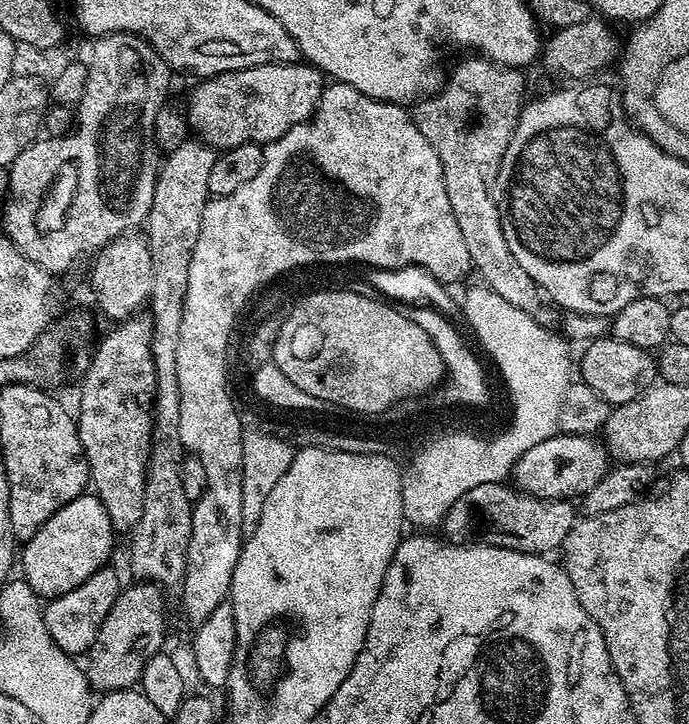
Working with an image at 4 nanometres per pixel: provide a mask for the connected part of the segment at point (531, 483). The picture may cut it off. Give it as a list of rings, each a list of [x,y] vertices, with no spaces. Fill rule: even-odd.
[[[557,434],[530,446],[526,454],[518,458],[518,462],[510,473],[510,480],[519,491],[527,496],[537,496],[543,500],[575,501],[583,498],[595,484],[610,470],[610,457],[603,443],[592,436],[566,436]]]

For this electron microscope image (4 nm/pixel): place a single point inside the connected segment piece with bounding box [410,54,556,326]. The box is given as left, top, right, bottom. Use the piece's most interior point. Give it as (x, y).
(470, 121)

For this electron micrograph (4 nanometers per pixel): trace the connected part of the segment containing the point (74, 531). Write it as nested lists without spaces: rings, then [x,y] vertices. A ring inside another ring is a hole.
[[[94,494],[74,498],[62,510],[58,510],[44,525],[26,541],[19,557],[19,567],[24,567],[22,579],[41,598],[61,596],[74,586],[82,586],[90,574],[105,567],[112,556],[114,529],[106,506]]]

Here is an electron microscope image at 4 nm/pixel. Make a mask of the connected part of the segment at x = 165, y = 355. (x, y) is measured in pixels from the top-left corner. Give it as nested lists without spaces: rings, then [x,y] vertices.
[[[190,138],[182,146],[178,146],[178,150],[167,153],[163,157],[160,173],[156,176],[156,185],[154,186],[154,202],[150,202],[150,214],[146,221],[146,239],[148,241],[148,249],[150,250],[150,262],[152,263],[152,295],[150,297],[150,319],[152,321],[152,357],[154,358],[154,370],[156,371],[156,398],[154,401],[154,423],[152,425],[152,445],[150,446],[150,454],[148,455],[148,477],[144,483],[144,505],[142,506],[142,518],[137,522],[134,531],[131,533],[132,539],[132,572],[137,581],[147,582],[149,584],[159,584],[165,590],[171,588],[179,589],[184,582],[184,571],[186,570],[186,554],[190,546],[190,530],[192,529],[192,506],[193,501],[186,498],[186,494],[182,491],[182,474],[180,473],[180,464],[185,458],[186,449],[184,443],[180,441],[180,391],[178,390],[178,380],[176,378],[176,358],[178,356],[178,334],[182,324],[182,310],[184,309],[184,298],[186,296],[186,286],[190,278],[190,258],[194,254],[194,242],[198,242],[198,230],[202,226],[202,210],[209,202],[208,187],[206,181],[210,179],[210,170],[214,166],[217,153],[209,148],[207,144],[199,139]]]

